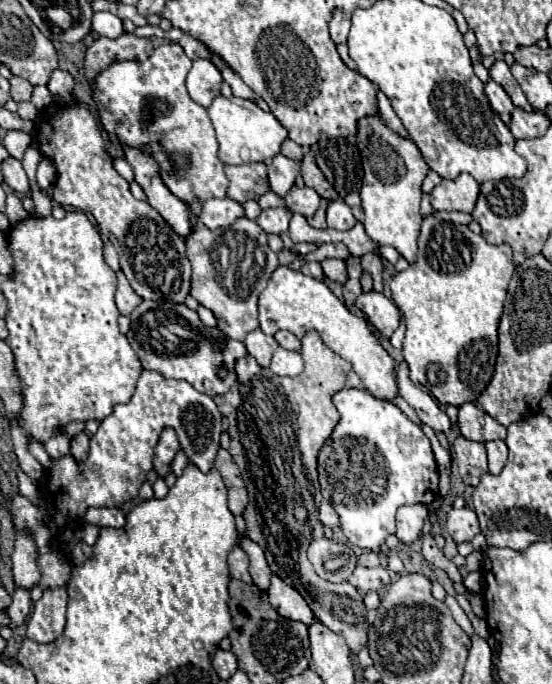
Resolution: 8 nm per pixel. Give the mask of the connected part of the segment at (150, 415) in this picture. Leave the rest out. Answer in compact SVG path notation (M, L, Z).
M144 370L138 378L132 400L128 404L116 406L114 412L100 422L98 432L90 438L90 452L86 462L76 462L70 454L62 456L60 460L52 460L52 466L48 468L48 480L42 488L46 506L36 506L24 496L14 496L10 504L14 526L30 530L34 534L40 552L40 586L66 586L72 572L72 566L62 560L56 532L62 532L66 526L80 526L82 516L88 508L120 506L138 496L146 474L152 470L154 448L160 432L166 426L176 430L180 446L186 452L188 460L194 462L202 472L208 472L214 466L214 456L220 448L220 422L220 410L208 394L198 392L184 380L168 380L158 372Z

